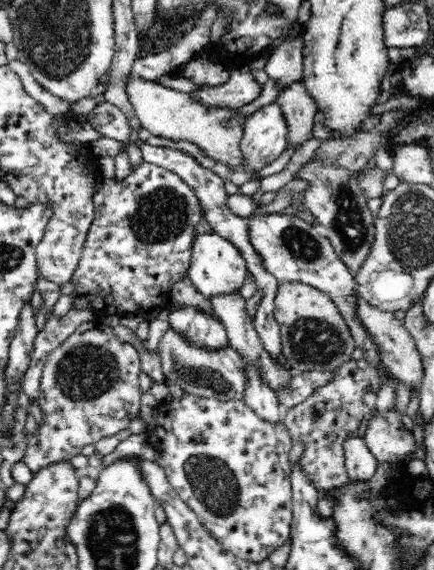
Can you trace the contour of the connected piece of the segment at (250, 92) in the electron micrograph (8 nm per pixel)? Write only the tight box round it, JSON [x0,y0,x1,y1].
[191,66,262,109]

